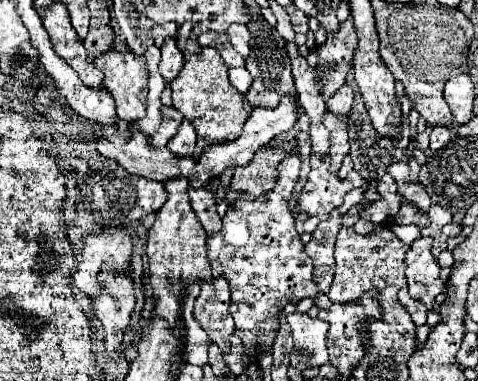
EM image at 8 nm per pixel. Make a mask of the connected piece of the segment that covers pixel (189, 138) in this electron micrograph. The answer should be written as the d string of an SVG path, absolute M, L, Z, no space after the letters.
M183 118L183 124L179 126L179 132L175 132L175 136L169 140L167 148L171 152L175 152L177 156L187 156L187 154L193 154L195 142L197 142L195 128L187 118Z

